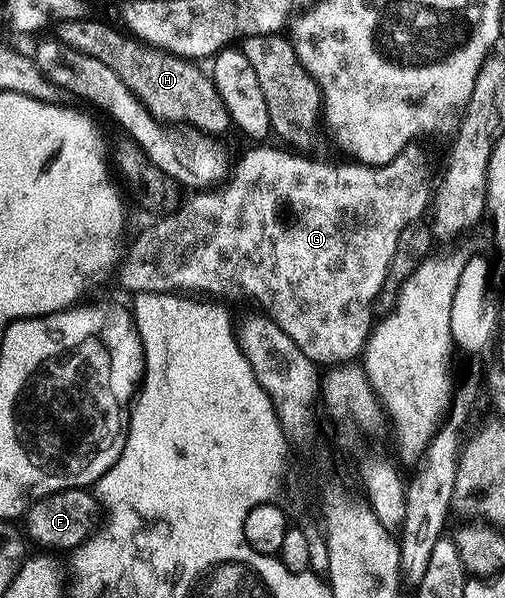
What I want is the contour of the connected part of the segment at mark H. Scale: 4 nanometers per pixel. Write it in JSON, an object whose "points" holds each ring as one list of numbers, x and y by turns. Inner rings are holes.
{"points":[[81,18,64,21,57,25,56,31,66,48,90,55,108,66,125,91,130,96,134,95,158,119,155,121,166,126,195,128,207,134,231,131,230,111,224,106,209,71,201,63,165,52,163,48,152,44,145,44,121,27,113,28,102,20]]}

